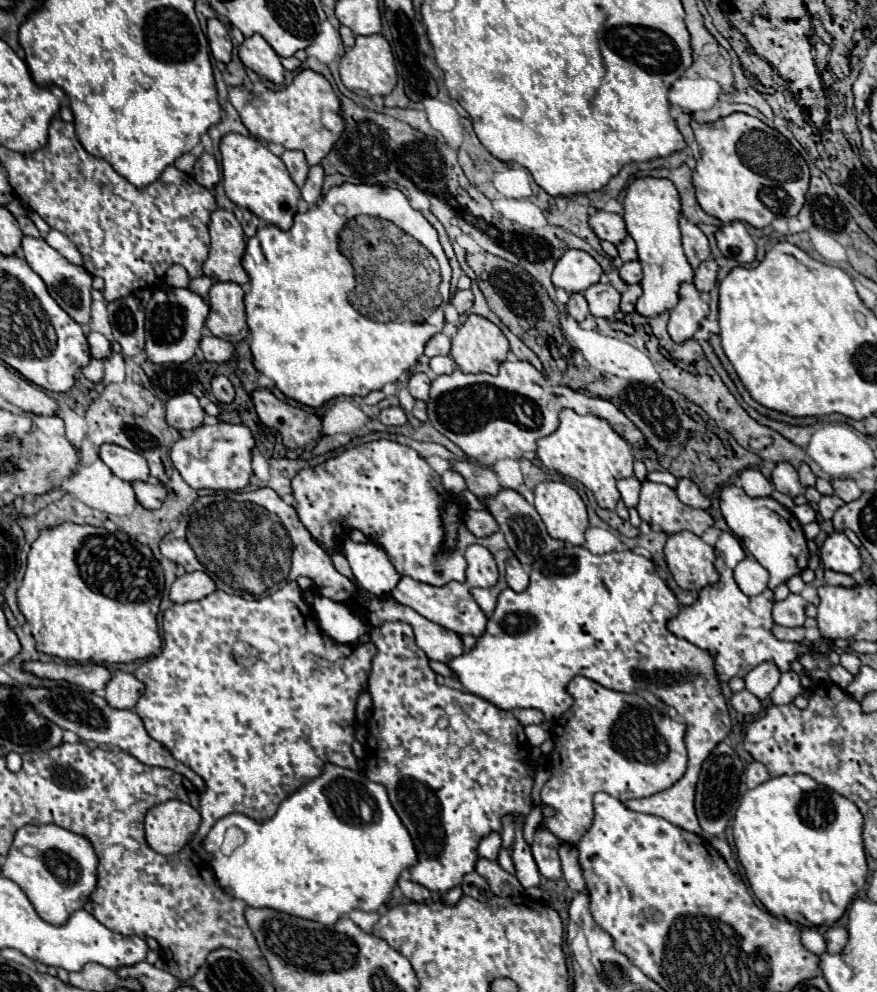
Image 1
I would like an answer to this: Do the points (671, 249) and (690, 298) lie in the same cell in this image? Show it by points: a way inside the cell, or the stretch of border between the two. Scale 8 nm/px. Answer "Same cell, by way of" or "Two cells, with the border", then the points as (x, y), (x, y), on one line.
Two cells, with the border (669, 312), (672, 311), (672, 309), (674, 309), (674, 307), (676, 307), (676, 305), (678, 304), (680, 283), (693, 282)

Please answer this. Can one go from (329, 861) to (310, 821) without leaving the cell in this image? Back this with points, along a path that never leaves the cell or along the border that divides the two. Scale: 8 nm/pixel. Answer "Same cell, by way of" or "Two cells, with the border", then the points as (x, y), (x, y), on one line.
Same cell, by way of (323, 841)

